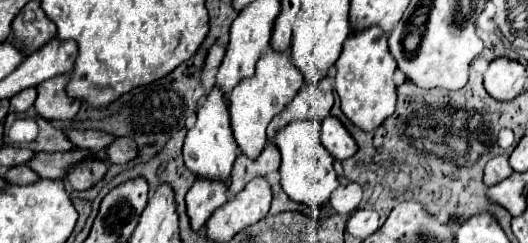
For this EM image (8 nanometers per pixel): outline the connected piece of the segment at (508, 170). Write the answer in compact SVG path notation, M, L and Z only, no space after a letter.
M502 154L502 156L496 156L492 158L486 168L484 168L484 184L490 188L498 182L502 182L504 178L508 178L512 174L512 166L508 164L508 154Z

